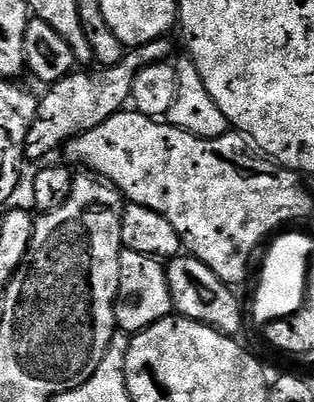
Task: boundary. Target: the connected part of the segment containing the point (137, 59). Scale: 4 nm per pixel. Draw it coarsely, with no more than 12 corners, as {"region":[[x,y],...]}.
{"region":[[168,36],[40,94],[25,160],[44,162],[130,104],[135,75],[174,56]]}

